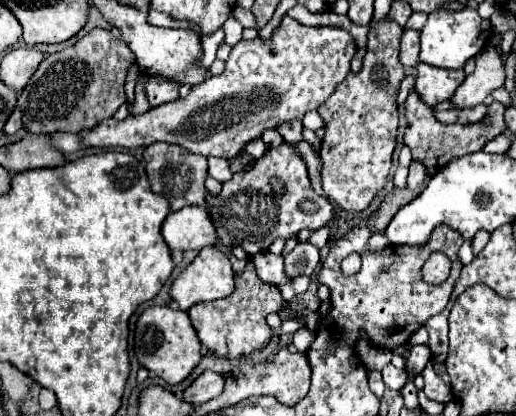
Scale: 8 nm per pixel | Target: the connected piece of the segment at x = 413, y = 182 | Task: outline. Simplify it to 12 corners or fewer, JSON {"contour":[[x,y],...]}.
{"contour":[[420,162],[410,164],[408,188],[416,190],[426,180],[426,168]]}

